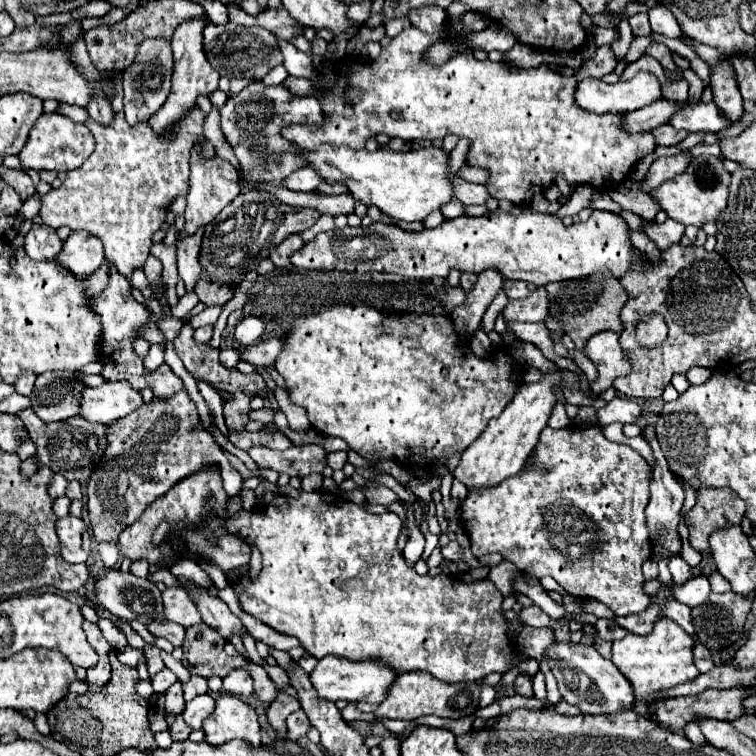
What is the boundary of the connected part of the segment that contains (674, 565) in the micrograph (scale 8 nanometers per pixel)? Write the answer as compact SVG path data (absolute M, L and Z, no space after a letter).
M672 557L668 567L670 567L670 573L675 584L683 585L690 579L690 565L682 557Z

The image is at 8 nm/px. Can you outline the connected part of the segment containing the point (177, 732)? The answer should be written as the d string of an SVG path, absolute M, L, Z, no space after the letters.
M178 715L178 717L174 719L174 723L168 727L168 731L170 731L172 741L184 741L184 739L188 739L188 735L192 733L192 729L184 723L182 715Z

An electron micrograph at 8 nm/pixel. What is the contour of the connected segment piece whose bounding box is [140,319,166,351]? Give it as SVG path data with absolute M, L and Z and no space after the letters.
M148 319L148 321L146 321L144 329L140 331L140 337L142 337L142 339L146 339L146 341L150 341L150 343L160 345L160 347L166 351L166 337L164 337L164 333L158 329L158 325L156 325L152 319Z

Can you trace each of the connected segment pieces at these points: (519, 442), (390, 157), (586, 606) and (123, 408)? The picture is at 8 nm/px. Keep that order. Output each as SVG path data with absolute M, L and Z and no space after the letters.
M544 371L540 383L522 383L518 391L514 393L512 401L504 407L504 411L494 417L488 427L482 431L482 435L462 453L460 465L454 469L454 479L462 481L468 489L482 489L498 485L500 481L516 475L526 465L532 449L538 443L538 437L542 429L548 425L548 419L552 415L554 405L558 403L554 389L562 385L562 375Z
M320 145L312 151L300 149L300 155L306 153L306 165L312 167L326 183L342 183L354 201L364 203L366 207L374 205L384 215L396 221L422 221L428 213L438 211L440 205L448 203L452 195L450 179L456 177L448 171L448 153L436 147L420 147L412 151L392 151L386 145L378 145L376 151L352 149L352 147L334 147Z
M585 599L580 614L594 614L598 618L614 619L616 617L606 605L594 599Z
M128 381L104 383L100 387L84 387L80 401L80 417L92 423L110 425L112 421L126 417L132 409L144 403L142 395L134 391Z

